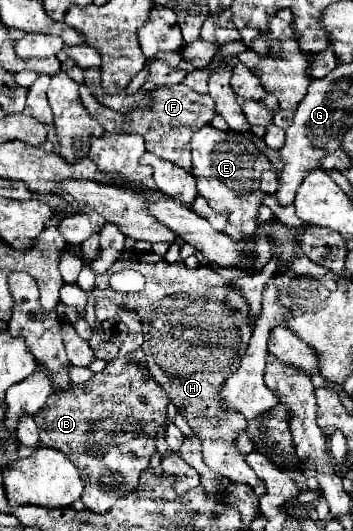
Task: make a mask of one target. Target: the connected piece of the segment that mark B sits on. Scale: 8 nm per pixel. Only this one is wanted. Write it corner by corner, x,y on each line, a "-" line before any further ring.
140,349
136,355
124,355
120,353
114,361
110,361
104,371
96,373
88,383
74,385
68,391
58,391
54,393
46,407
42,407
36,415
34,421
40,431
40,445
52,447
52,449
62,449
68,459
78,467
82,481
86,485
86,491
82,493
82,501
86,509
94,513
106,513
114,505
114,493
126,493
132,491
138,485
140,473
148,467
150,457
156,449
152,435
154,429
158,429
164,419
166,419
166,407
168,407
168,395
162,389
160,383
152,379
148,373
148,363
146,355

